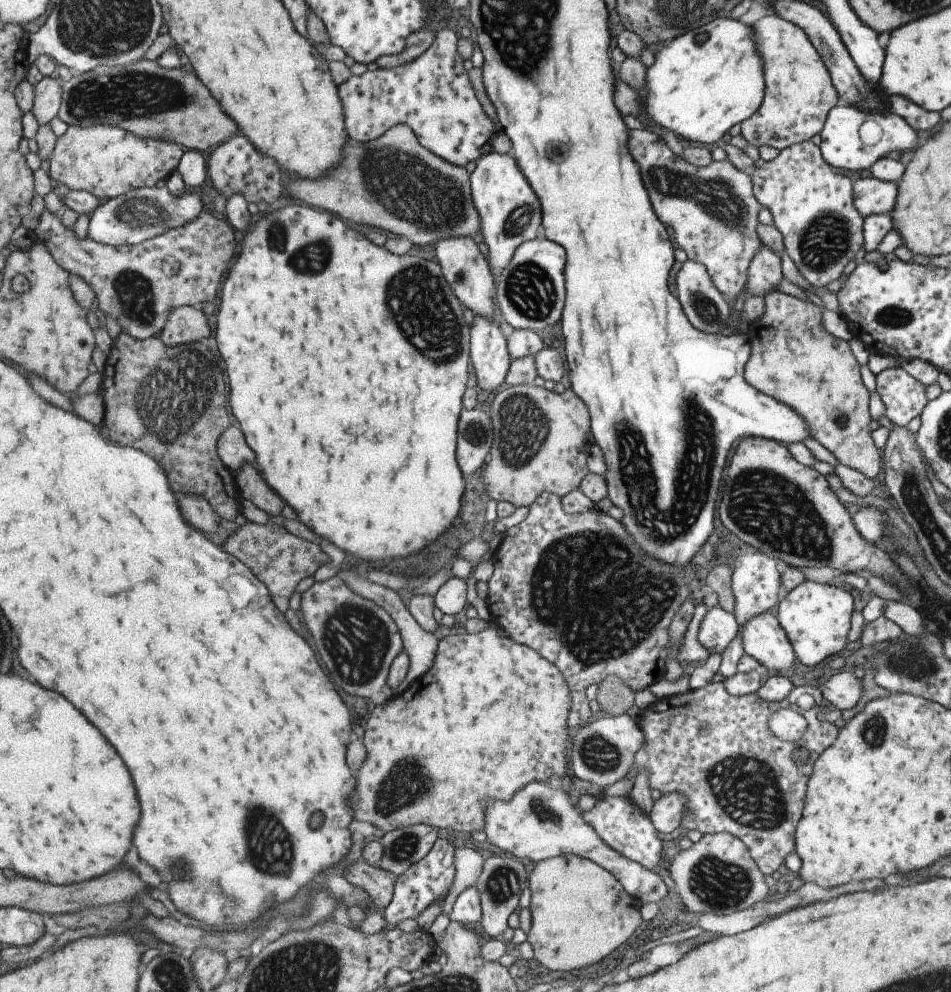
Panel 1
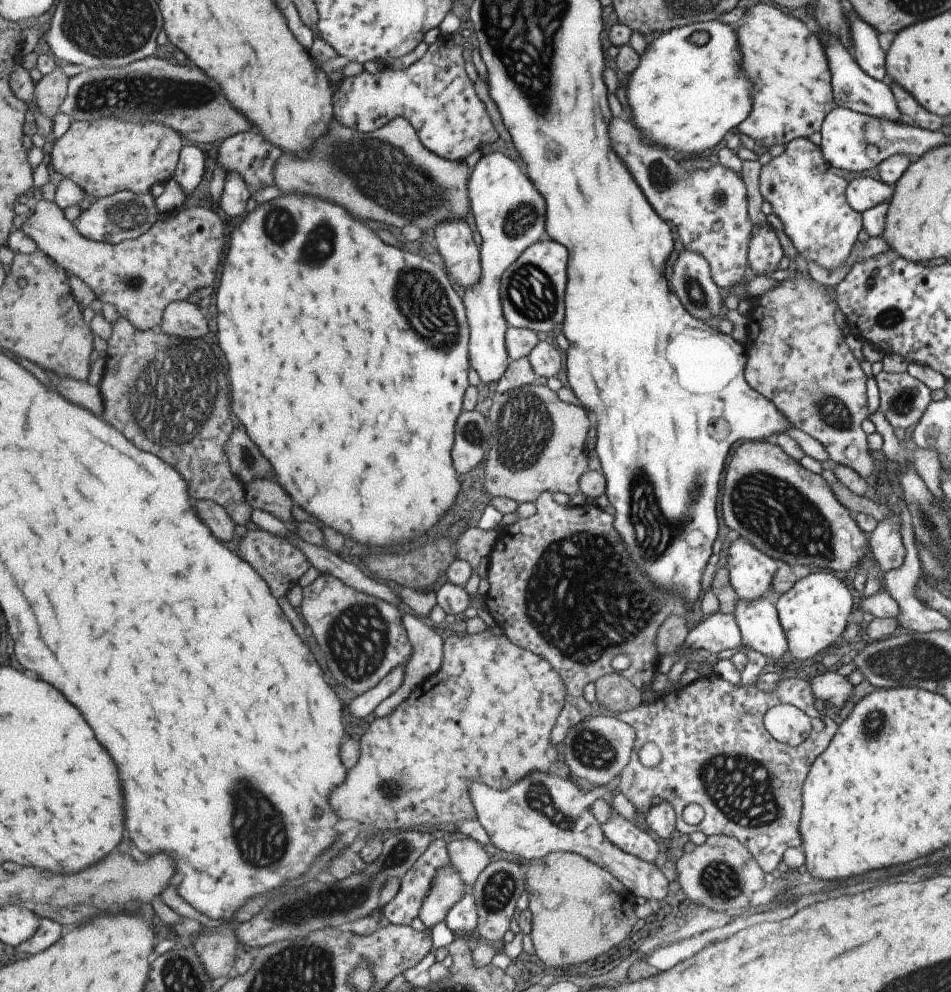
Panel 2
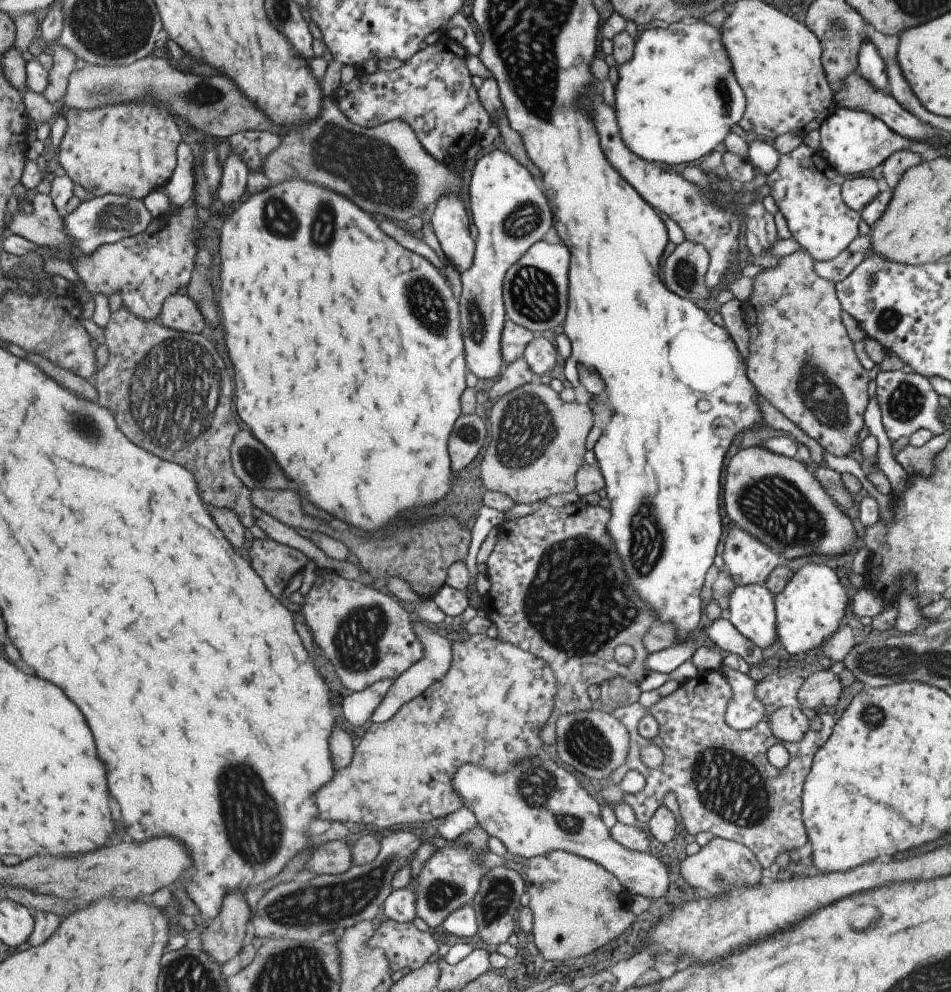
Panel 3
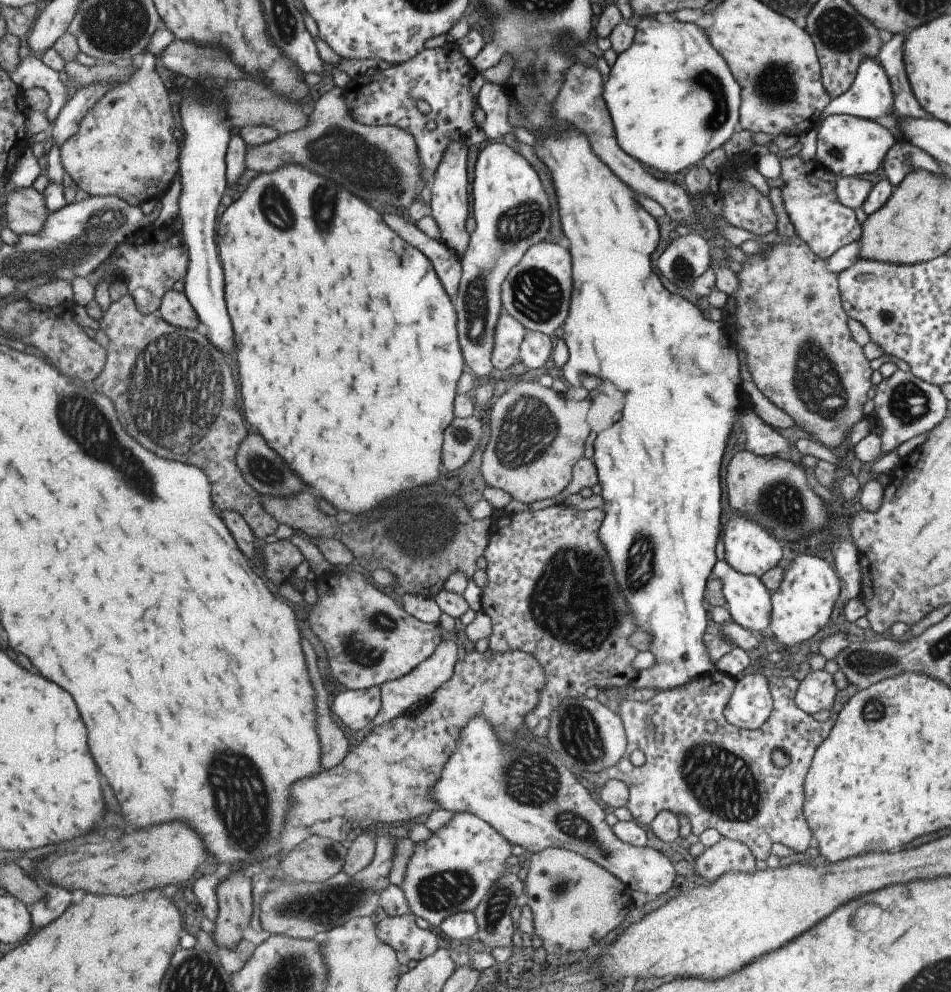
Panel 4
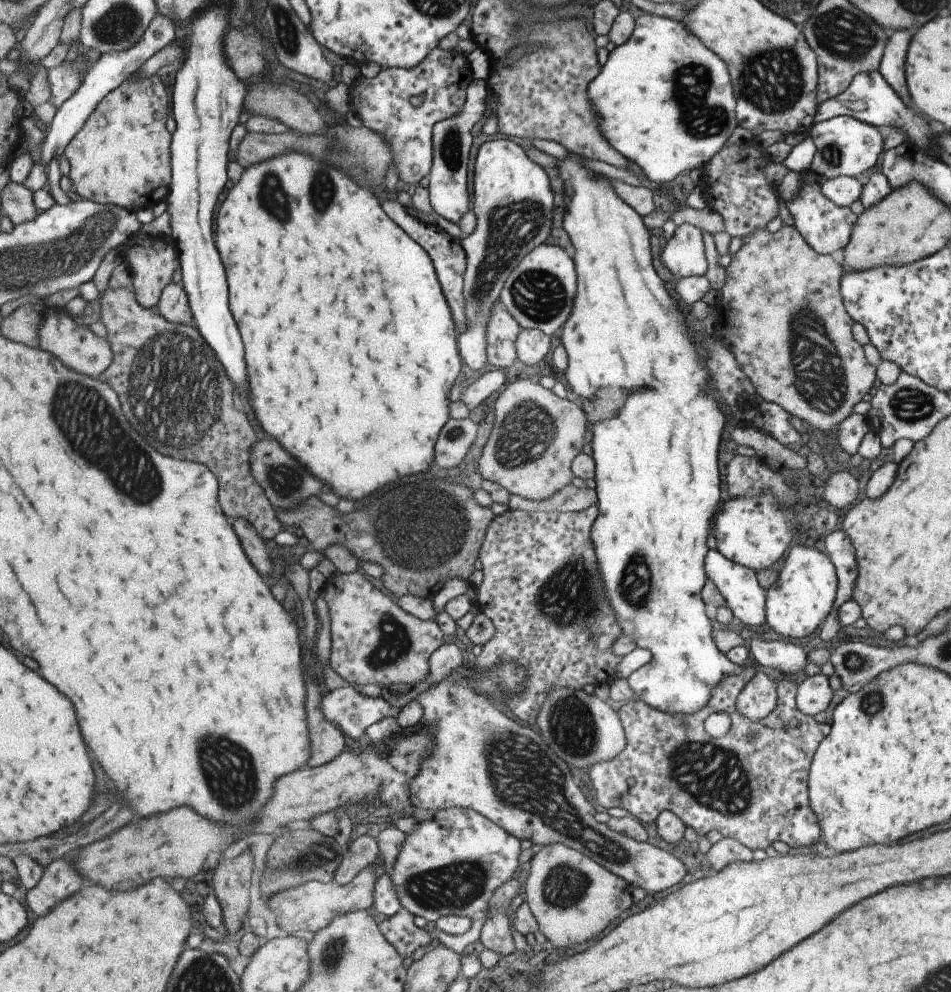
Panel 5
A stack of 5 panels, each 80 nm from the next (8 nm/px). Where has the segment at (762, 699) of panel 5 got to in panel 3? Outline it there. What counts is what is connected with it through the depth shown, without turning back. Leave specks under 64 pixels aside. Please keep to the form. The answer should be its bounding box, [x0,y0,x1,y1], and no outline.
[720,669,764,730]

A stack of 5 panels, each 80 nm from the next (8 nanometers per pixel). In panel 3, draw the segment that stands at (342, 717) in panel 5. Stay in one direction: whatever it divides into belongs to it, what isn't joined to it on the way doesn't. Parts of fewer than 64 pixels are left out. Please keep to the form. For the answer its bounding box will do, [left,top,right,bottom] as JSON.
[341,679,395,725]

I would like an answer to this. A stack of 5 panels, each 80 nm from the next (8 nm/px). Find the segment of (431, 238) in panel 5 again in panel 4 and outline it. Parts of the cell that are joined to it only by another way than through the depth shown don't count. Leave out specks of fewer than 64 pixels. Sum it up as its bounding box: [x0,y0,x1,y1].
[383,214,462,296]

